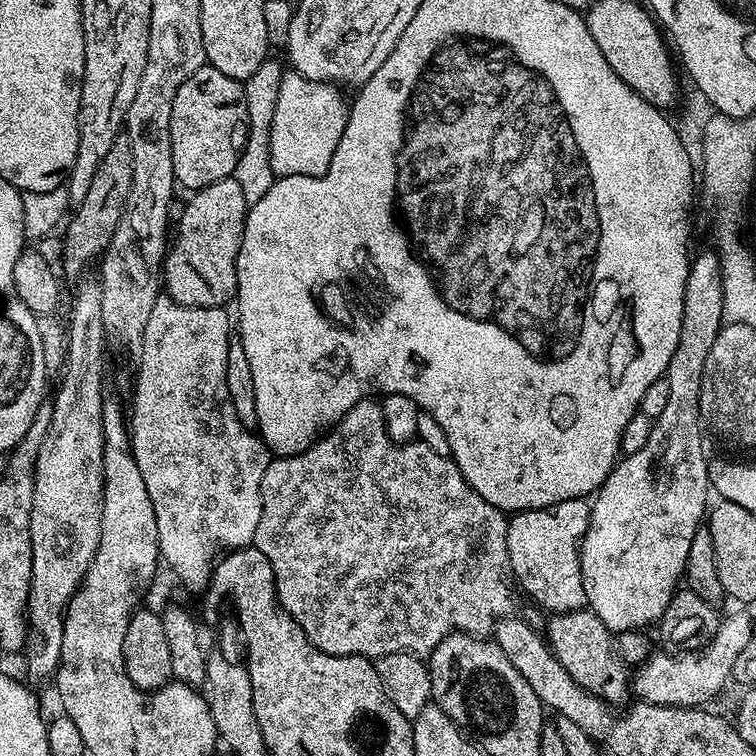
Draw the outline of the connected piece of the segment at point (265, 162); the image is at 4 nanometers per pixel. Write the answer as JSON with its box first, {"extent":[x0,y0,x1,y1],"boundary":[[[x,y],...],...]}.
{"extent":[235,58,285,206],"boundary":[[[269,58],[250,74],[250,78],[243,81],[246,94],[246,114],[248,115],[248,137],[246,146],[238,158],[238,166],[235,170],[235,178],[238,186],[242,186],[242,194],[246,197],[249,206],[258,202],[266,190],[278,179],[270,166],[270,126],[274,122],[274,106],[278,106],[278,90],[284,80],[285,65],[279,64],[275,58]]]}

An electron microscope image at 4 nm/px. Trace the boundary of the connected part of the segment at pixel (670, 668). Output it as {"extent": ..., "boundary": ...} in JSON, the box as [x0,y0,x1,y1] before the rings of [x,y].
{"extent":[630,612,754,708],"boundary":[[[732,612],[720,621],[718,634],[709,644],[699,651],[669,654],[660,650],[648,657],[635,669],[630,680],[630,688],[636,692],[641,701],[647,704],[661,704],[675,708],[698,708],[708,706],[712,699],[724,688],[727,680],[733,679],[734,662],[738,662],[738,654],[742,654],[746,642],[754,634],[752,620],[744,612]]]}

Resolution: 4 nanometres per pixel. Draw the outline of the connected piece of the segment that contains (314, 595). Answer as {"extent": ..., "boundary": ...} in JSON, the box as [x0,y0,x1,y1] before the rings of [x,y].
{"extent":[254,398,513,720],"boundary":[[[369,398],[350,406],[350,410],[346,410],[346,414],[331,431],[321,436],[306,451],[293,456],[276,456],[269,459],[266,474],[262,474],[262,518],[258,518],[254,546],[262,550],[262,554],[266,554],[266,562],[270,562],[270,570],[274,570],[276,597],[280,599],[280,605],[288,611],[290,618],[294,618],[294,622],[298,622],[308,641],[318,650],[335,656],[384,656],[375,661],[376,673],[379,674],[382,686],[388,691],[394,706],[397,706],[404,717],[413,720],[422,710],[422,706],[432,700],[432,679],[427,663],[408,652],[417,652],[421,658],[427,657],[438,646],[438,642],[442,642],[442,638],[454,631],[487,637],[498,621],[513,611],[513,585],[510,583],[506,546],[508,521],[509,517],[505,513],[490,506],[490,502],[486,502],[486,498],[482,498],[482,494],[478,494],[478,490],[474,490],[470,482],[466,482],[466,478],[451,458],[434,454],[430,446],[419,442],[394,443],[386,430],[379,403]]]}

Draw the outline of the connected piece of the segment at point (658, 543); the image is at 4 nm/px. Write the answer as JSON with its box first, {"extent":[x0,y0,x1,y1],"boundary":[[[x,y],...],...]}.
{"extent":[580,250,725,634],"boundary":[[[708,250],[697,260],[695,257],[688,270],[688,281],[684,287],[682,330],[678,334],[678,346],[670,358],[666,373],[666,379],[670,382],[668,404],[654,421],[646,446],[642,446],[638,454],[624,456],[612,469],[600,491],[595,493],[591,501],[590,526],[580,542],[584,599],[590,611],[602,618],[604,625],[613,634],[644,630],[647,629],[647,624],[655,625],[660,621],[684,575],[686,554],[690,554],[690,538],[694,538],[705,519],[706,509],[710,504],[710,460],[709,457],[704,457],[704,440],[700,437],[700,402],[706,391],[706,362],[710,358],[710,350],[714,350],[714,338],[718,338],[725,323],[720,257],[715,251]]]}

